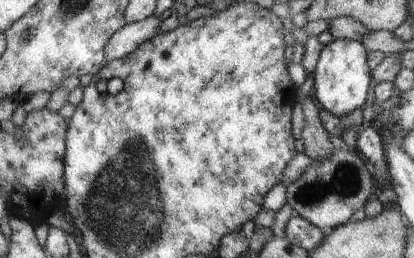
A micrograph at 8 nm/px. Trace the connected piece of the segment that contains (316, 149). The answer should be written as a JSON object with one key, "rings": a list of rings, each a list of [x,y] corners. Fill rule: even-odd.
{"rings":[[[305,97],[299,101],[301,109],[303,109],[303,129],[301,129],[301,137],[299,141],[303,143],[303,153],[309,159],[325,159],[333,145],[329,143],[329,133],[325,131],[321,119],[319,119],[319,109],[315,107],[311,97]]]}

